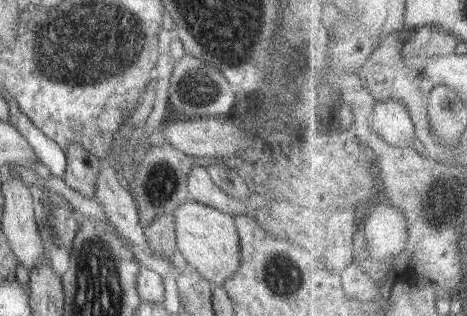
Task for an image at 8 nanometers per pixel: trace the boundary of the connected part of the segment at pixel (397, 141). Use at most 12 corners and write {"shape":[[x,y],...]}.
{"shape":[[404,100],[376,103],[374,127],[392,145],[419,139],[417,123]]}

